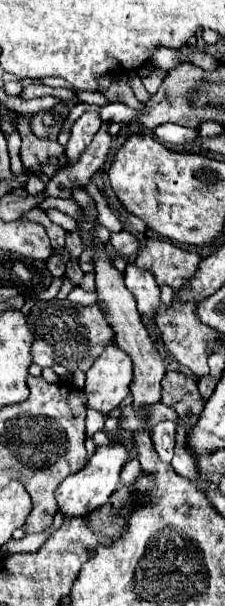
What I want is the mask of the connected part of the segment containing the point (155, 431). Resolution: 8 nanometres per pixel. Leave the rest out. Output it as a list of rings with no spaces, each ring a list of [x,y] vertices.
[[[173,421],[157,423],[151,429],[151,441],[153,441],[153,449],[159,455],[159,459],[163,463],[171,463],[173,447],[175,447],[175,423]]]

